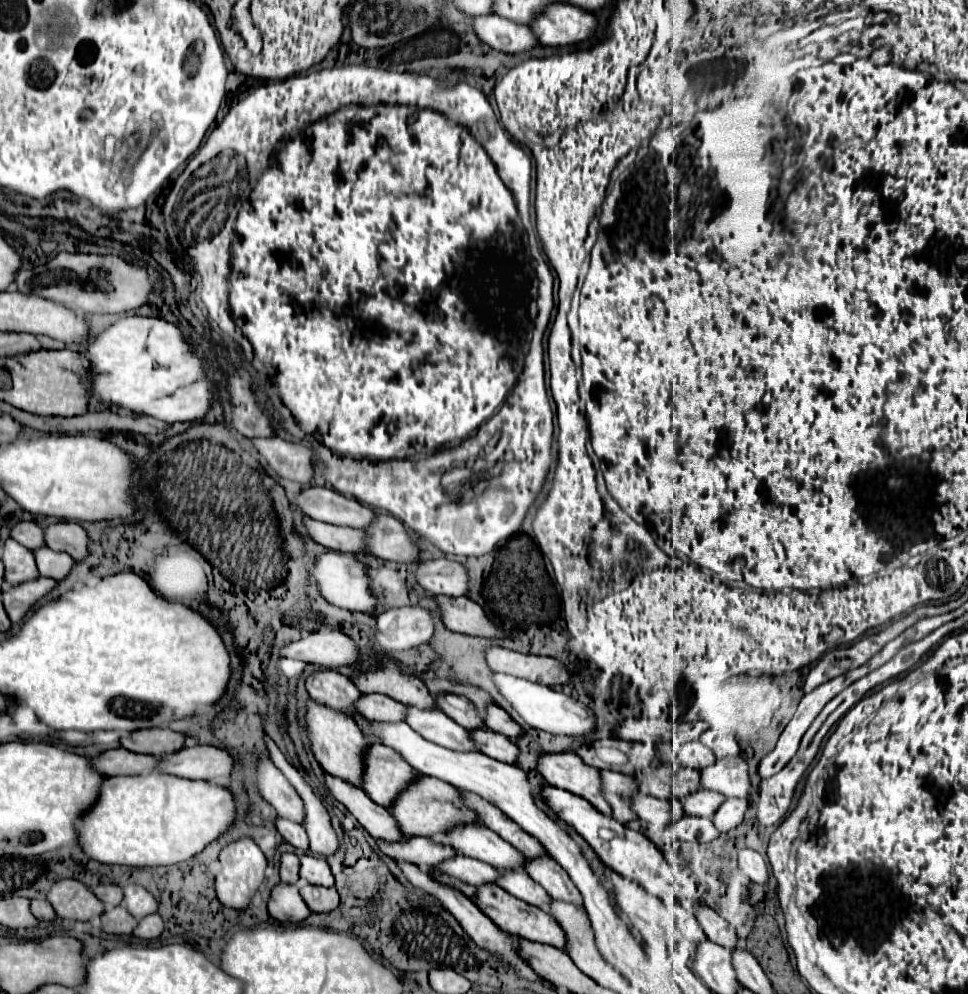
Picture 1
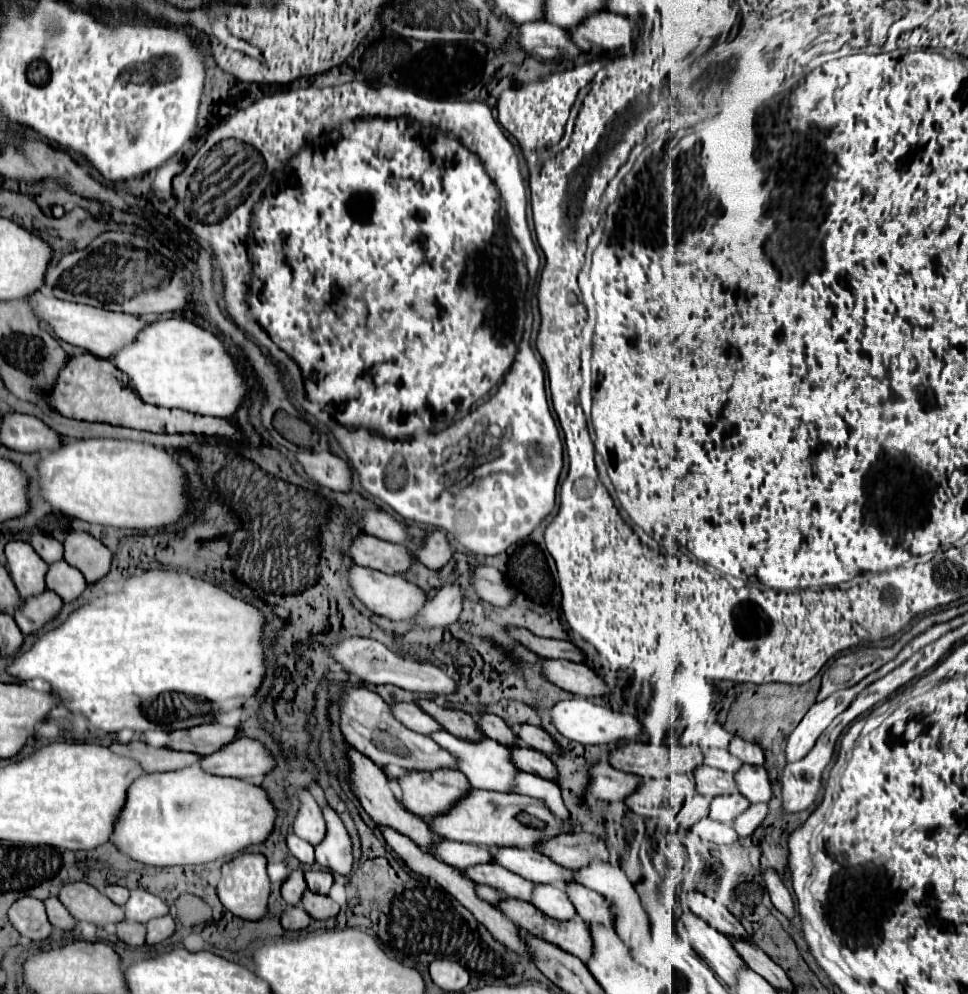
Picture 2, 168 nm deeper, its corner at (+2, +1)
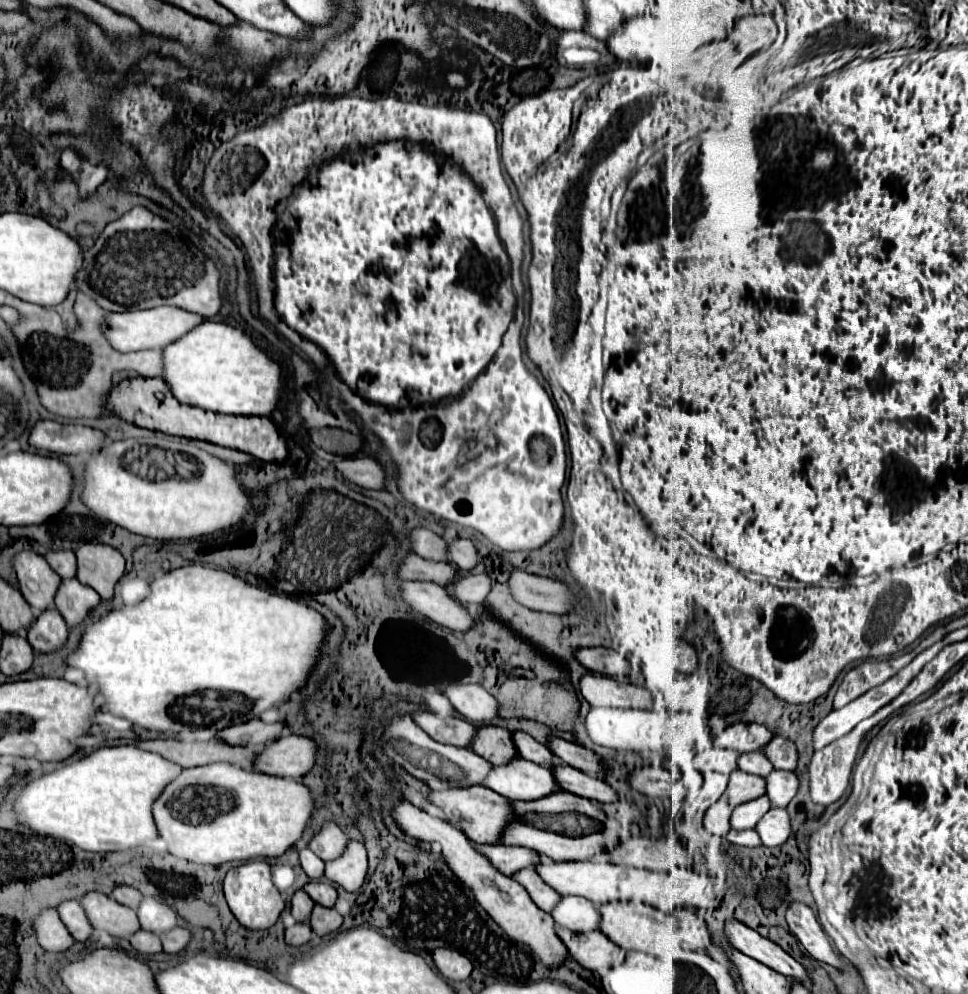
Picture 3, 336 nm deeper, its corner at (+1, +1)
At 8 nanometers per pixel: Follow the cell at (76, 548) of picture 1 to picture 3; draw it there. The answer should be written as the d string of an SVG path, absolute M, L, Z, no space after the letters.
M84 543L78 551L78 581L92 587L104 601L114 595L114 585L124 575L124 557L102 543Z

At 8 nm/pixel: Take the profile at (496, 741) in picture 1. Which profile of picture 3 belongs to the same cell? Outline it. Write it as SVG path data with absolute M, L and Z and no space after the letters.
M558 763L556 769L552 769L558 785L564 791L582 795L586 799L594 799L598 803L616 803L618 801L618 791L612 789L608 783L586 775L582 771L576 771L572 767L566 767L564 763Z

